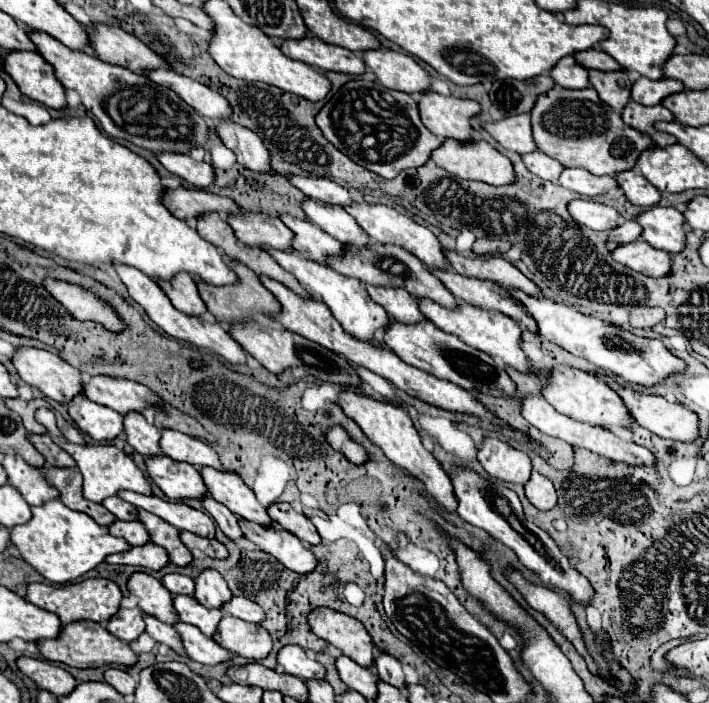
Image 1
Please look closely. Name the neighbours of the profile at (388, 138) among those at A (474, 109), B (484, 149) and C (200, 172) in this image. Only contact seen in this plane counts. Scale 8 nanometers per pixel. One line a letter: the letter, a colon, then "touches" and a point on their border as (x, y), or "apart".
A: touches (426, 126)
B: touches (436, 148)
C: apart

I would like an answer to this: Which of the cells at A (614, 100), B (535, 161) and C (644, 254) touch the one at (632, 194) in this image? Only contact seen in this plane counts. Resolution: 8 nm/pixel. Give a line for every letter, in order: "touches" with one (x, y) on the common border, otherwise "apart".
A: apart
B: apart
C: apart

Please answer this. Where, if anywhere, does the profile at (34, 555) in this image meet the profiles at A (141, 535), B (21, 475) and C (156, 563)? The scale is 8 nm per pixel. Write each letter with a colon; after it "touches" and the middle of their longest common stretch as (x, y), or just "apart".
A: touches (119, 536)
B: touches (44, 502)
C: touches (117, 552)

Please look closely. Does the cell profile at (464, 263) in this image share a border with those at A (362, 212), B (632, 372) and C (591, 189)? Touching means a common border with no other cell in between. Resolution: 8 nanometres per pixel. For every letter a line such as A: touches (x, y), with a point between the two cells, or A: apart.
A: touches (444, 255)
B: touches (523, 291)
C: apart

